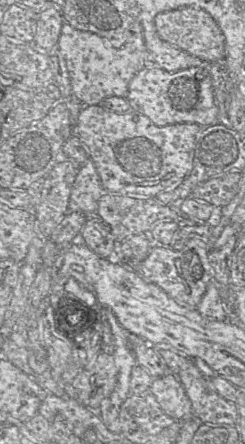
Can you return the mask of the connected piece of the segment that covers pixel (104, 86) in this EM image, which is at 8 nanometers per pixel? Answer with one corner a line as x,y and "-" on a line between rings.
68,23
62,25
58,41
58,52
66,64
73,96
83,105
99,105
103,99
111,96
126,98
130,81
144,68
144,59
149,54
142,32
133,34
123,47
114,48
102,37
91,32
75,29

